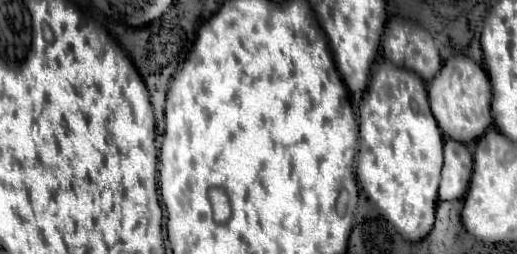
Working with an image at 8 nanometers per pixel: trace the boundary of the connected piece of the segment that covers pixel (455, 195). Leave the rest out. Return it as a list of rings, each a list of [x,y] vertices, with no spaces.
[[[446,140],[444,144],[444,166],[440,180],[440,200],[460,200],[472,176],[472,156],[464,144]]]

